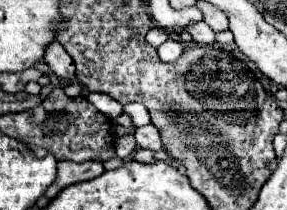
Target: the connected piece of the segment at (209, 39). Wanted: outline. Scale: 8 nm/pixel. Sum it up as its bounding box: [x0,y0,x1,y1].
[177,21,215,45]

